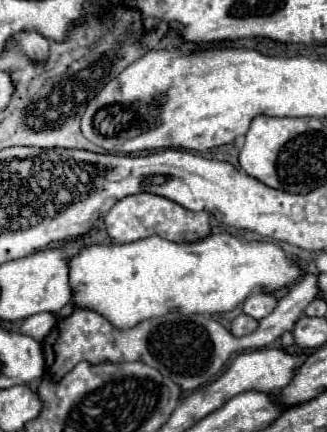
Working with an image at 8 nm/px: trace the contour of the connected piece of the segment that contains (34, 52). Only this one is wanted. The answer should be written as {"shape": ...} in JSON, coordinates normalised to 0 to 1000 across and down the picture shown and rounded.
{"shape":[[[58,72],[52,76],[52,95],[64,104],[64,113],[95,132],[95,137],[138,137],[144,118],[150,118],[150,90],[131,86],[113,72]]]}

